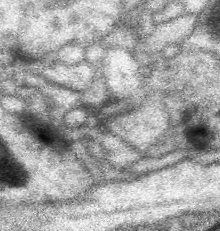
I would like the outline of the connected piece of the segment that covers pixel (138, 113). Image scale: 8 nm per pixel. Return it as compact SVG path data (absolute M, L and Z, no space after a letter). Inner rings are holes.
M156 93L150 95L146 105L142 105L140 109L112 117L112 121L104 121L104 127L110 133L122 137L140 153L146 153L150 145L154 145L160 137L166 135L170 121L164 101Z

